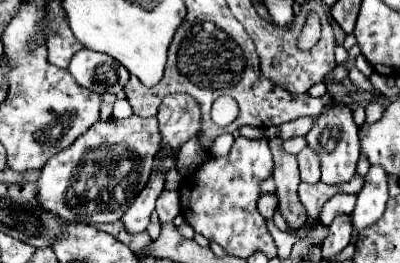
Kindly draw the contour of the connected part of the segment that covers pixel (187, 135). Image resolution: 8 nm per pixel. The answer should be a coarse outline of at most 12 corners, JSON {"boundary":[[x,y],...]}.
{"boundary":[[185,93],[167,95],[157,113],[163,145],[179,149],[201,129]]}

